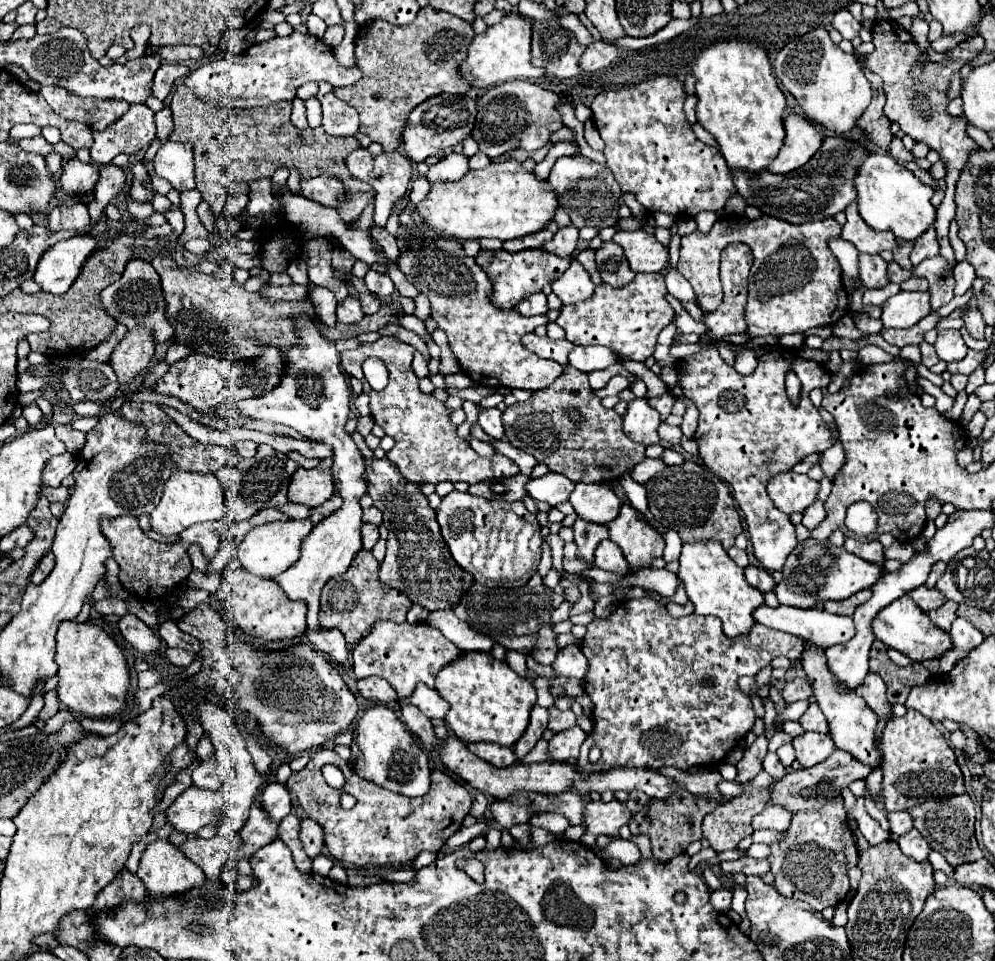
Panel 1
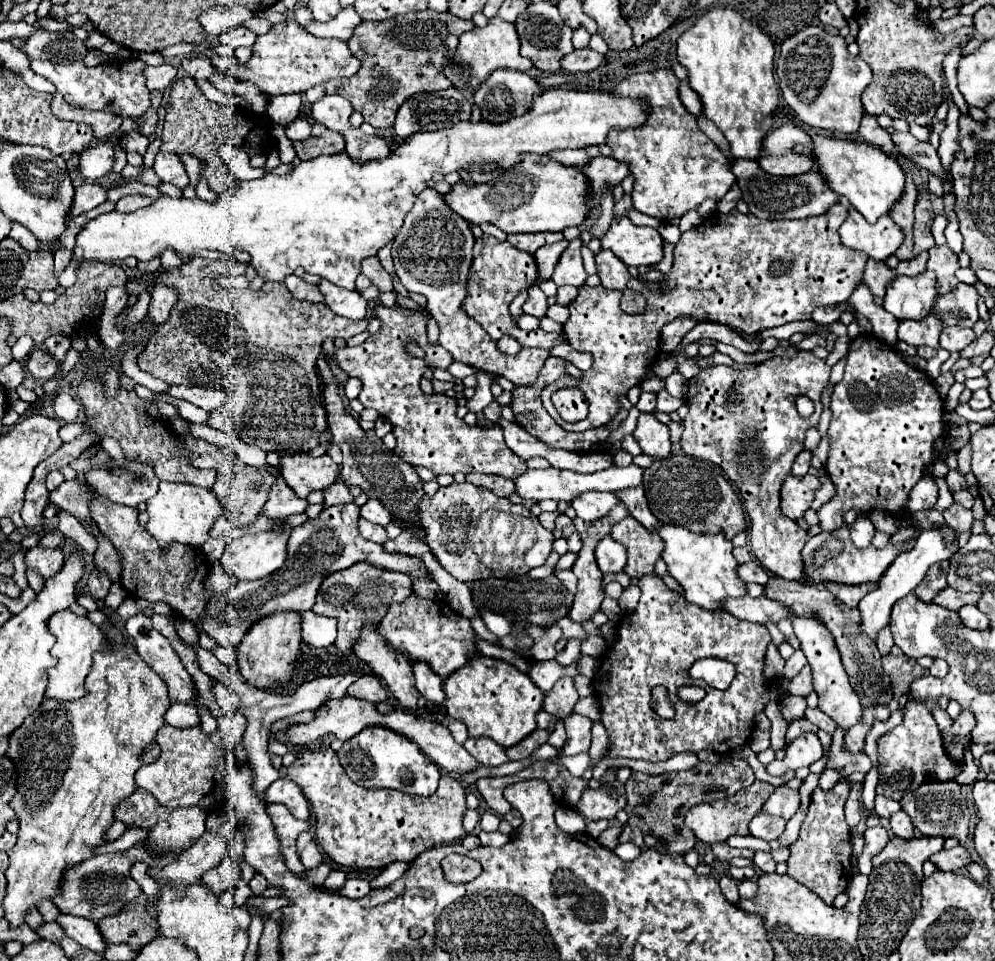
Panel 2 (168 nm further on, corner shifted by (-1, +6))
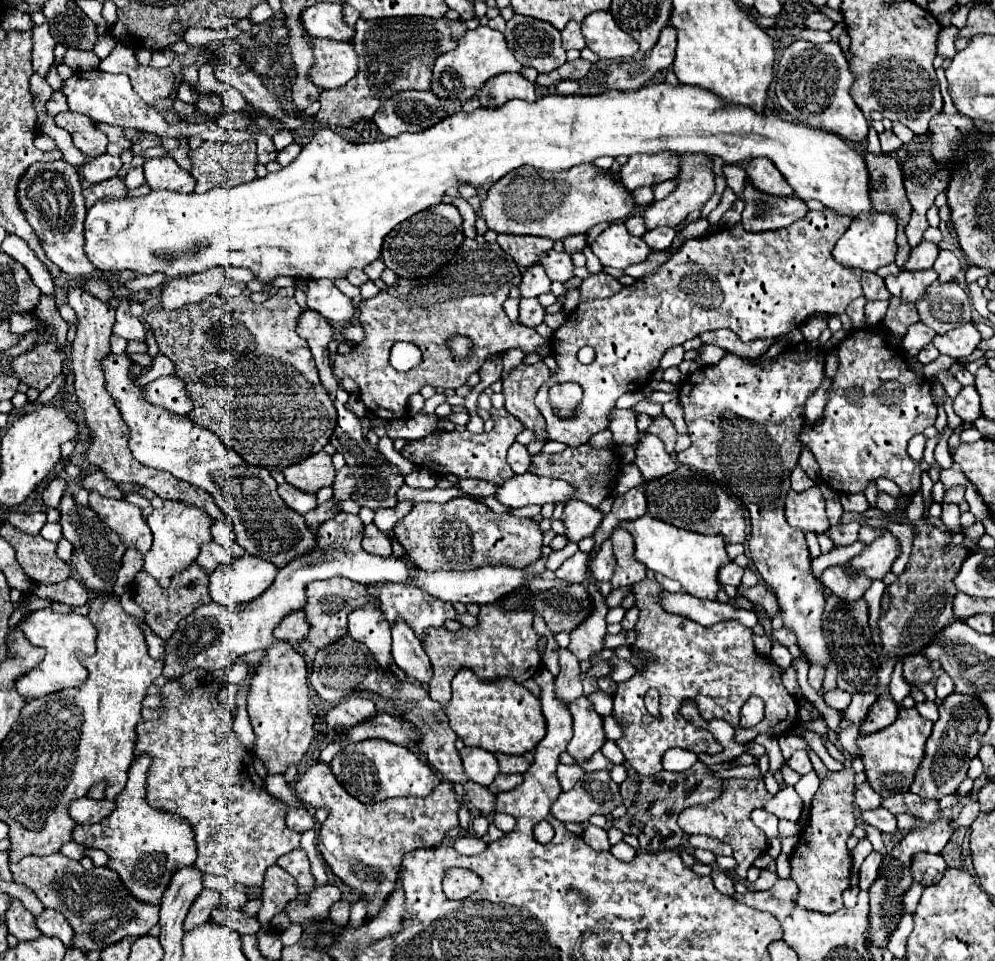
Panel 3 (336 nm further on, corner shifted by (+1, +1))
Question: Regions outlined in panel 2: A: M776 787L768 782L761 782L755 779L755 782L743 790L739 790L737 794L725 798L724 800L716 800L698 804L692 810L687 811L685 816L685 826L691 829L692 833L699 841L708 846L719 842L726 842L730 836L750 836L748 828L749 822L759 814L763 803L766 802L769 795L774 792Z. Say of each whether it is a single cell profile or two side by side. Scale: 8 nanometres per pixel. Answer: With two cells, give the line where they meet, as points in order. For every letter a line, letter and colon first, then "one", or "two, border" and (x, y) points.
A: one

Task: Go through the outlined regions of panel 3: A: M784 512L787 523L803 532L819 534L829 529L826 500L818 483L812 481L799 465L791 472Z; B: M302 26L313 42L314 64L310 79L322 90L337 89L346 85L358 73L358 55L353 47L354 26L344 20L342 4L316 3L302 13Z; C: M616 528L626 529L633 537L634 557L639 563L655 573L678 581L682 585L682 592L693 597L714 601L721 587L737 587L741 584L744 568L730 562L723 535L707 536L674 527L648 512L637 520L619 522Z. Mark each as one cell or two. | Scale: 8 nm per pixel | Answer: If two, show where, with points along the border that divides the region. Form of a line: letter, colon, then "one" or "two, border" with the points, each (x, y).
A: two, border (817, 483), (802, 492), (790, 490)
B: two, border (311, 39), (313, 37), (330, 38), (335, 41), (351, 42)
C: two, border (730, 562), (722, 565), (716, 573), (716, 578), (721, 586)

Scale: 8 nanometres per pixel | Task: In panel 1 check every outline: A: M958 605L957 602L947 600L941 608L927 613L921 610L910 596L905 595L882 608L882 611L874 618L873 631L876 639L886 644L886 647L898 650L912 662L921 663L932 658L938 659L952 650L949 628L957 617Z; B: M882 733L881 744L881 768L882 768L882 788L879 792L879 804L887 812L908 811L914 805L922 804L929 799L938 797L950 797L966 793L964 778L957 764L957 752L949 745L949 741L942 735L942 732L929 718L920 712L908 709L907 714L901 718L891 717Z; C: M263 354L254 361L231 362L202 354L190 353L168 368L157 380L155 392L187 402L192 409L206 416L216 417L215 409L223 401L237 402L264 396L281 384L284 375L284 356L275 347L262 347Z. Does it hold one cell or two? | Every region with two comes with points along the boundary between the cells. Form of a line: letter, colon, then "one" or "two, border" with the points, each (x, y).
A: two, border (927, 613), (936, 624), (948, 632)
B: one
C: one

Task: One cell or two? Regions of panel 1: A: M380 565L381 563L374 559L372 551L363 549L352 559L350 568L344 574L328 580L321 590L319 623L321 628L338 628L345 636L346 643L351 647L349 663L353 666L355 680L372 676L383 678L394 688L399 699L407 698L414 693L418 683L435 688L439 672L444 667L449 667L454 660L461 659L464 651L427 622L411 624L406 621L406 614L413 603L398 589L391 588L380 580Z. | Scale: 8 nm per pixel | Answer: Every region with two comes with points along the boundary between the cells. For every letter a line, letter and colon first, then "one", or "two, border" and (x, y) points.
A: two, border (405, 621), (397, 622), (390, 619), (380, 619), (365, 635), (350, 646)

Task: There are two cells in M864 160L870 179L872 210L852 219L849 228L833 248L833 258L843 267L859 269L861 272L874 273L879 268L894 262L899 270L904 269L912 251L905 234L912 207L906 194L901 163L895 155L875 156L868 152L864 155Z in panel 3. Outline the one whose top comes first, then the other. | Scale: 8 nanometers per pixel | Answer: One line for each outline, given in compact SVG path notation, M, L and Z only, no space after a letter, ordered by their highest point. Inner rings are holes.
M866 152L864 155L865 166L870 179L870 200L872 210L878 212L889 213L897 222L896 243L898 245L897 254L895 256L895 265L898 269L904 269L905 263L909 260L912 247L909 246L905 227L909 224L912 214L912 207L909 204L908 197L904 186L903 172L901 163L895 155L880 154L875 156L872 153Z
M871 210L852 219L849 228L837 240L833 248L833 258L839 265L848 269L859 269L861 272L874 273L879 268L895 262L898 245L896 243L897 222L889 213Z

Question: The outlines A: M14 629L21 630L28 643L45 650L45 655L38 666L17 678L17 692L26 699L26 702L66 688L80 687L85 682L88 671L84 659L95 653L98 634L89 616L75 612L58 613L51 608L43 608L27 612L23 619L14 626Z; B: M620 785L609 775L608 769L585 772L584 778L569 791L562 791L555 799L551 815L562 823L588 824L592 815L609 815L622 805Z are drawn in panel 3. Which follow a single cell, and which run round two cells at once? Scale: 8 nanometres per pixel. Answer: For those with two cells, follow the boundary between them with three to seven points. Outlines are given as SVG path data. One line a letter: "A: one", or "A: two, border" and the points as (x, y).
A: one
B: one

